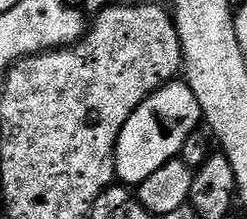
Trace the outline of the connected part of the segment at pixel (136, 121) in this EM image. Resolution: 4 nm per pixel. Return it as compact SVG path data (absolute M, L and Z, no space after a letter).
M183 82L162 85L140 103L134 114L130 114L126 126L122 126L116 143L116 180L124 186L138 186L146 182L154 170L179 157L186 138L190 138L190 134L197 131L201 124L194 90Z

